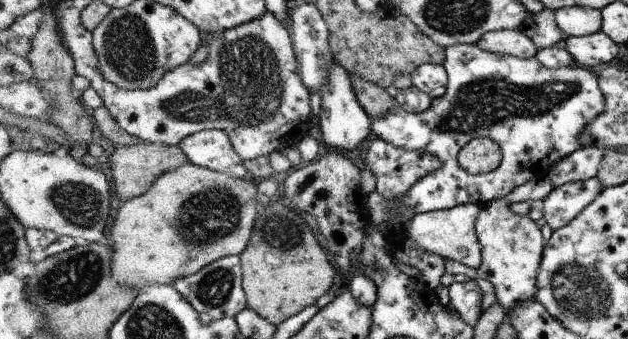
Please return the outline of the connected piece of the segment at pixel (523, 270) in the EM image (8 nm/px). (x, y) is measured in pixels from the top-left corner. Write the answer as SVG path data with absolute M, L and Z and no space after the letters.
M499 198L481 206L479 215L477 215L477 221L475 221L477 237L482 247L481 265L477 269L471 269L462 263L451 261L451 259L446 260L446 273L453 274L454 276L463 274L471 280L487 279L487 281L490 281L491 285L495 287L496 301L505 307L506 315L509 315L509 311L515 309L517 305L521 305L525 301L531 301L531 299L536 299L538 268L541 266L541 253L545 250L546 245L543 235L541 235L541 231L537 227L537 223L531 221L529 216L513 213L510 210L511 204L507 203L504 198Z

